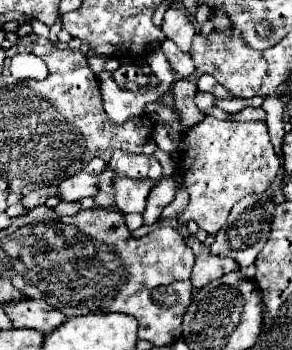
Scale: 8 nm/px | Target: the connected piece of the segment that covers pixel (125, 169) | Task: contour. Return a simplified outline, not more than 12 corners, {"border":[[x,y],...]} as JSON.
{"border":[[113,151],[109,169],[133,179],[161,179],[153,155]]}

